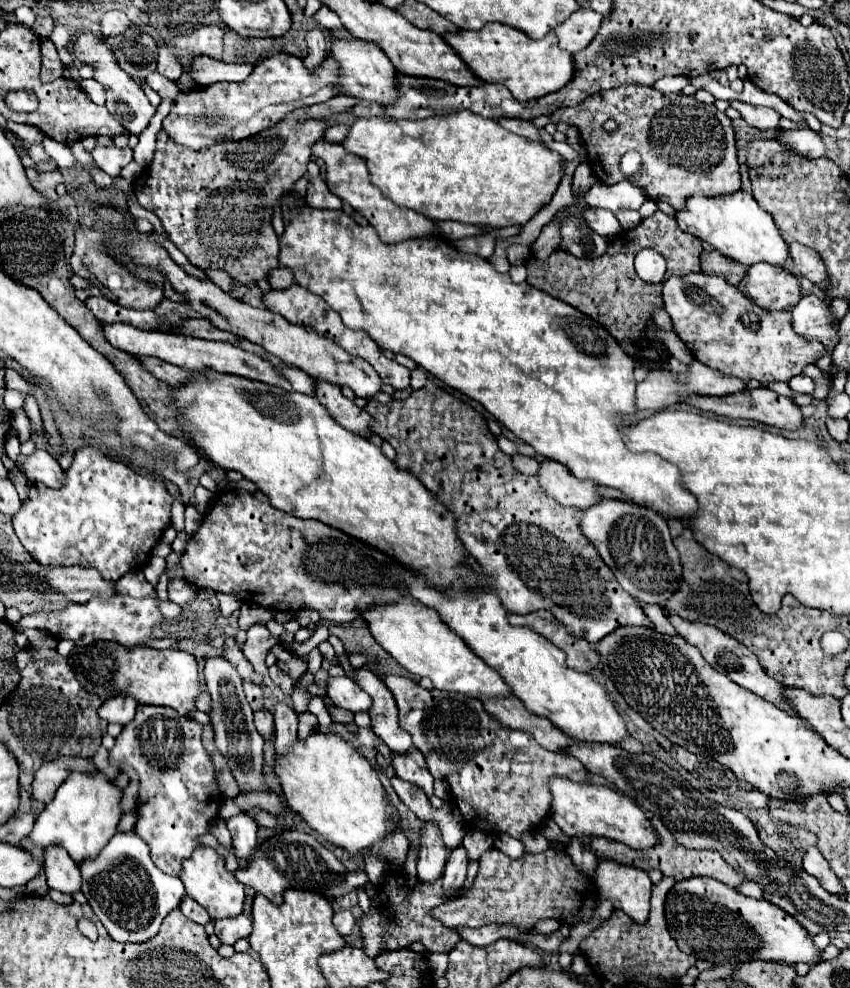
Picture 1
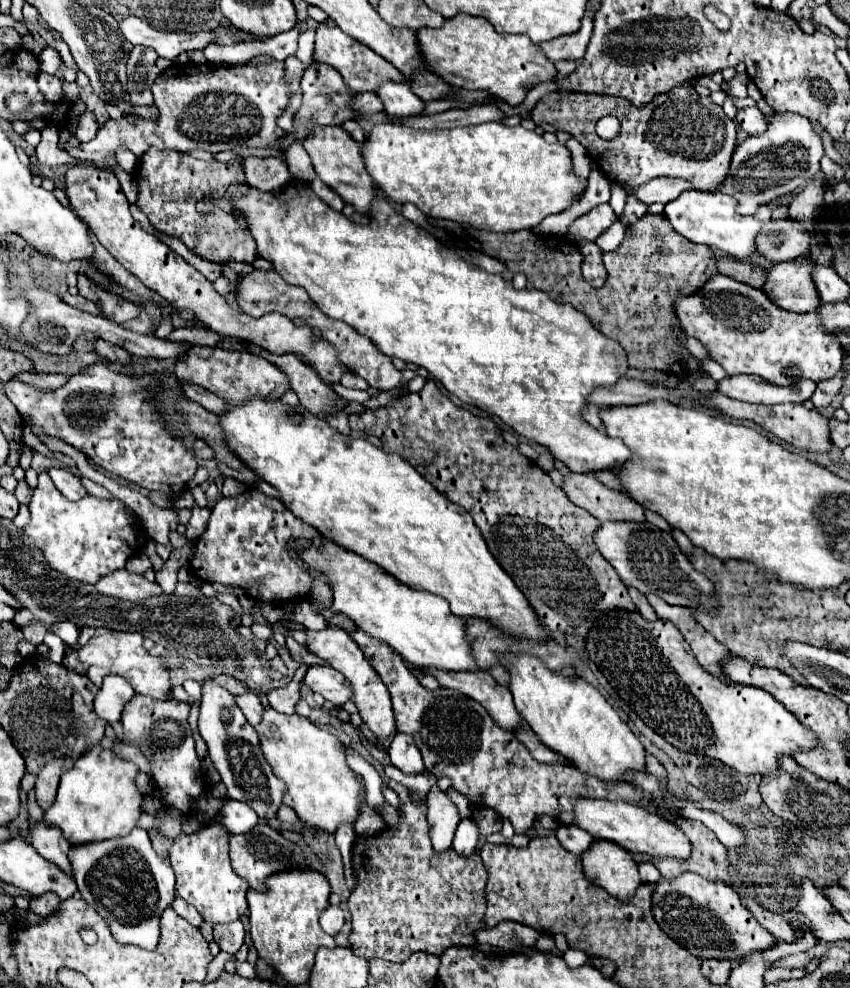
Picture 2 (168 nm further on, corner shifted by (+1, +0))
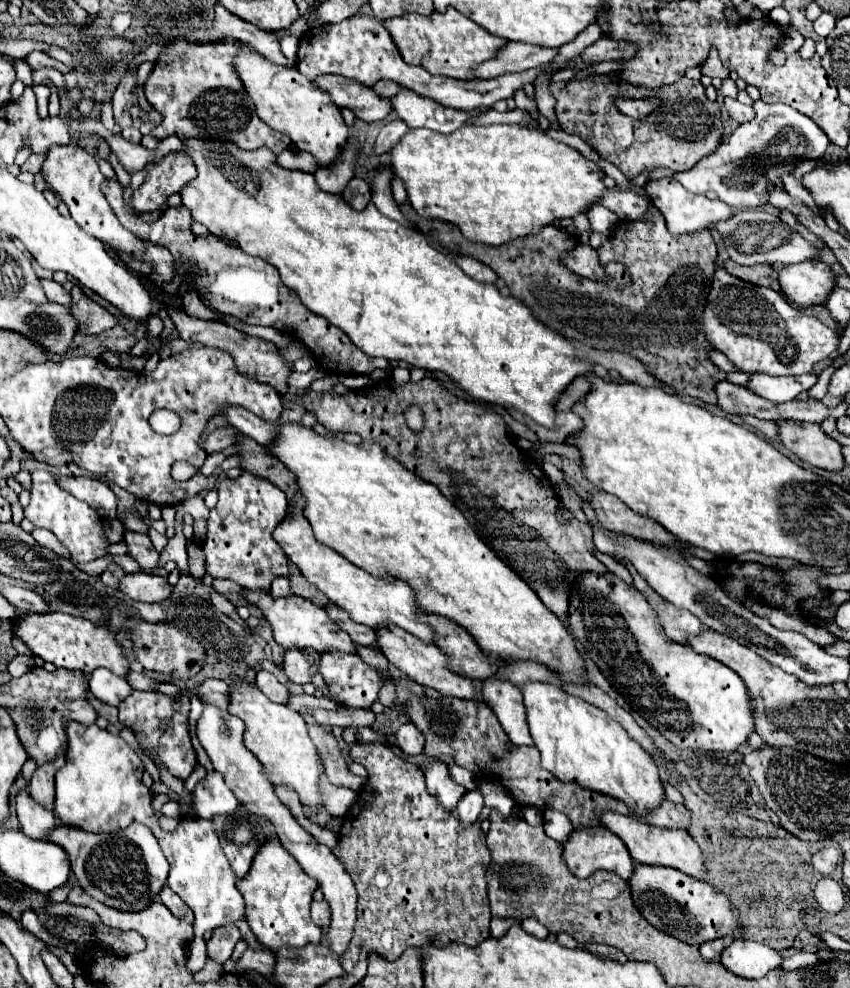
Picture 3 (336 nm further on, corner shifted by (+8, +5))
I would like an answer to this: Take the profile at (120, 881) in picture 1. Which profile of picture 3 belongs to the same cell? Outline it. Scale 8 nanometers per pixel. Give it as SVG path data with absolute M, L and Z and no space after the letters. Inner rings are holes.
M134 822L128 828L110 834L90 834L58 824L56 832L48 838L66 850L80 888L94 900L120 912L144 910L158 900L158 894L166 884L168 860L162 854L158 840L144 824Z

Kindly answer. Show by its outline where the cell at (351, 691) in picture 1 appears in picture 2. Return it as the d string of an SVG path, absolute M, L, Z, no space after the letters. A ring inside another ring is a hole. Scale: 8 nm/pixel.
M311 665L303 677L303 683L311 691L321 693L333 705L343 705L351 699L351 687L345 683L345 677L329 665Z

